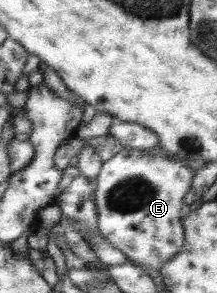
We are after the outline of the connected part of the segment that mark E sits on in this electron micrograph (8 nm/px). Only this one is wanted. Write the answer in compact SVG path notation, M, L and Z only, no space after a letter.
M161 146L149 153L124 148L103 161L94 188L101 237L122 251L132 265L159 271L168 259L181 252L185 241L182 212L196 169L170 159Z

